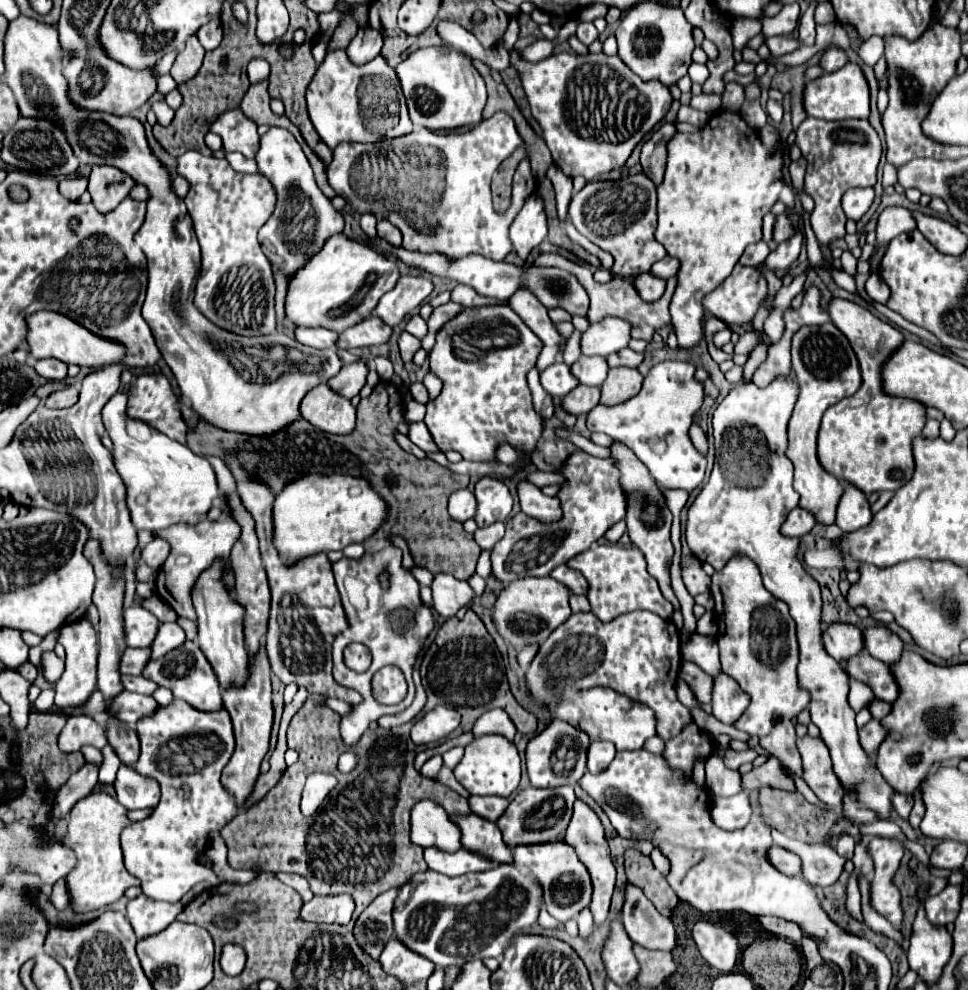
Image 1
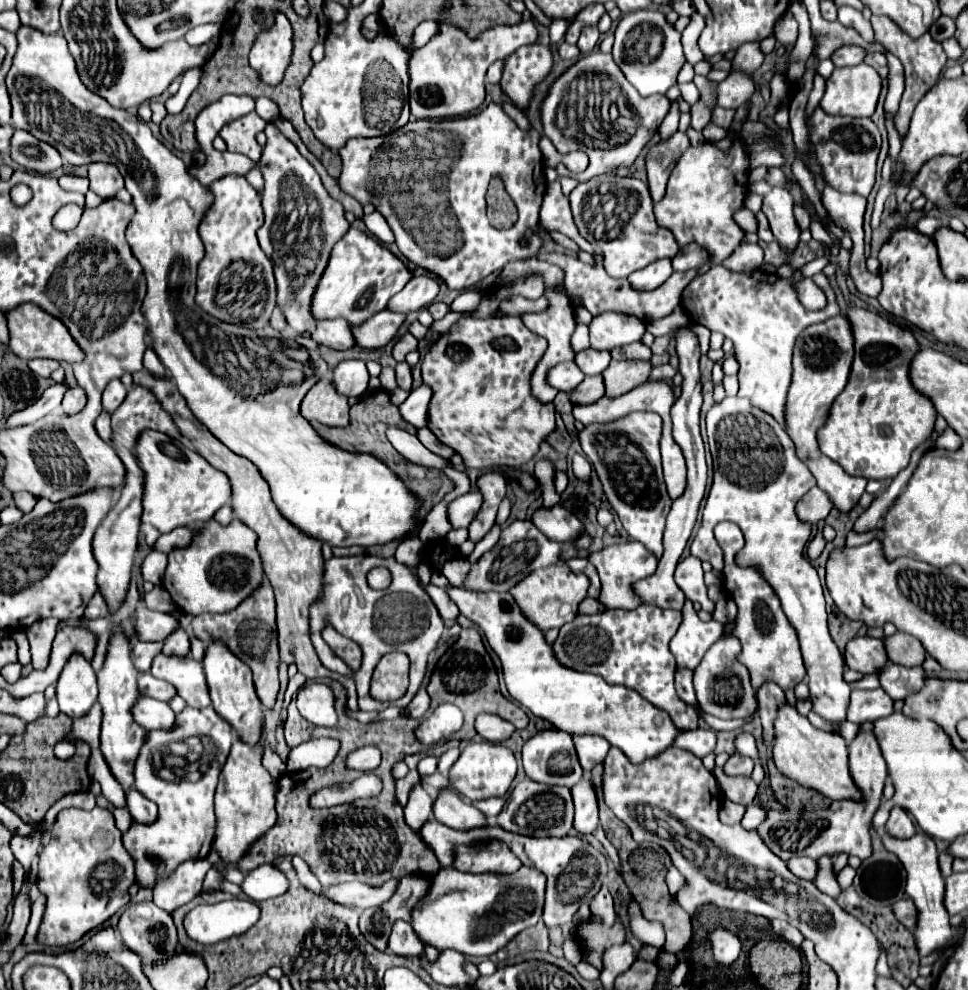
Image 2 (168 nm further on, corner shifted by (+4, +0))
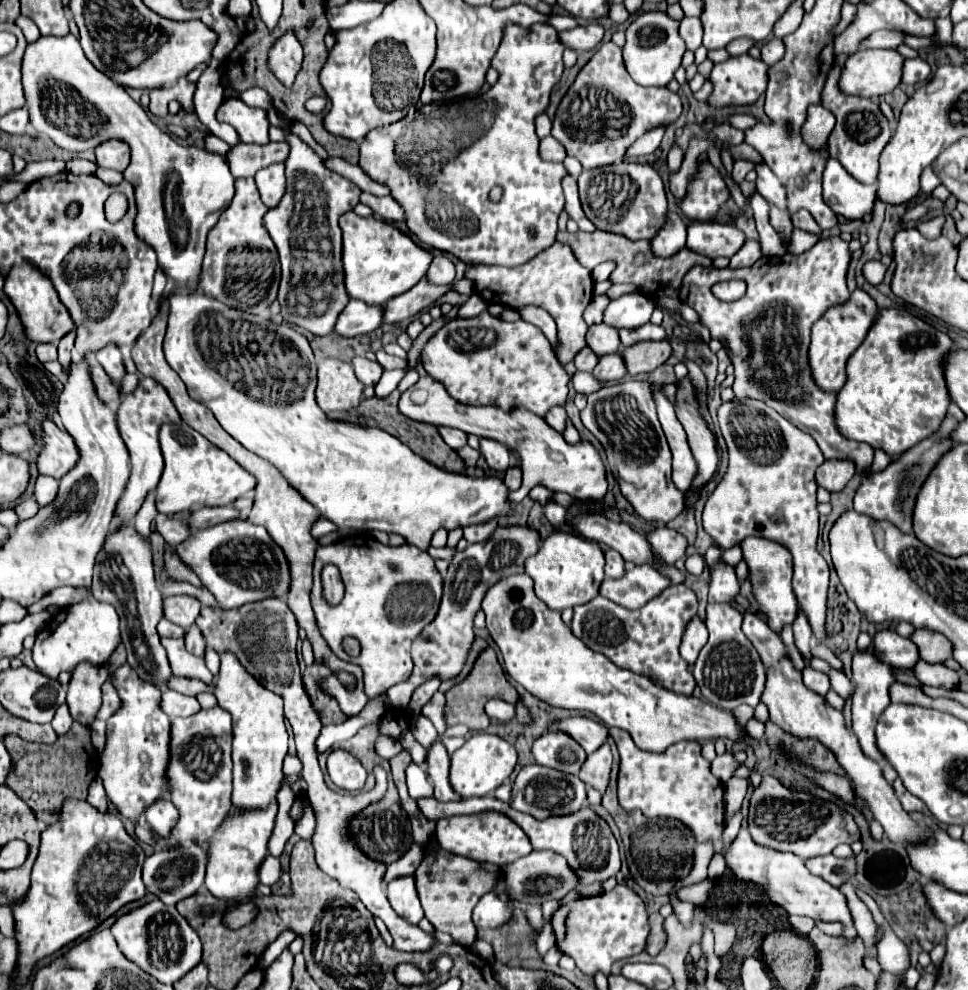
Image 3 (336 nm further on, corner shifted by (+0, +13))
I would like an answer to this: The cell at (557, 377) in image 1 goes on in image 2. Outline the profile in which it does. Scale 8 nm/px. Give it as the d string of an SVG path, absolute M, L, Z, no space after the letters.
M566 361L566 363L558 363L556 367L552 367L548 371L548 385L558 389L558 391L572 391L580 381L584 379L582 371L578 371L576 363L574 361Z

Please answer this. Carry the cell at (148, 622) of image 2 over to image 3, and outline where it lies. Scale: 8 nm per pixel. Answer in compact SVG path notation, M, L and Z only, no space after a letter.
M188 594L164 598L164 618L170 618L170 622L178 622L178 626L190 628L198 618L200 608L200 602Z

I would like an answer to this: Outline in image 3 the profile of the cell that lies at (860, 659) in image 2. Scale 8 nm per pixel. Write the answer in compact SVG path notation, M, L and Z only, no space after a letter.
M882 630L872 640L880 660L890 662L890 666L900 670L912 670L920 660L918 646L910 638L898 636L894 630Z

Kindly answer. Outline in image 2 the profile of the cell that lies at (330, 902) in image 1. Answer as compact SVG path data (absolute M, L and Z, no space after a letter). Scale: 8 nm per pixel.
M396 879L386 881L382 887L368 887L366 883L350 881L350 883L328 887L326 891L322 891L322 895L342 907L352 907L352 909L364 911L366 907L376 907L376 905L384 903L394 893L396 885L398 885Z

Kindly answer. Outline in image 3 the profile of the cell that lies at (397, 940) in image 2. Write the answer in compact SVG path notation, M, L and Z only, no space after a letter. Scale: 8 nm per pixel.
M398 876L388 884L388 900L398 916L404 920L418 924L424 918L418 892L416 892L416 880L414 876Z

